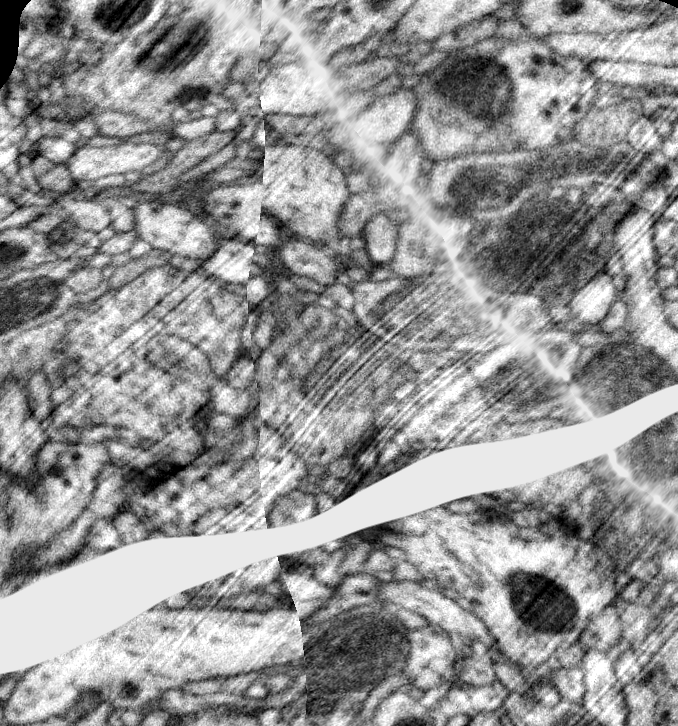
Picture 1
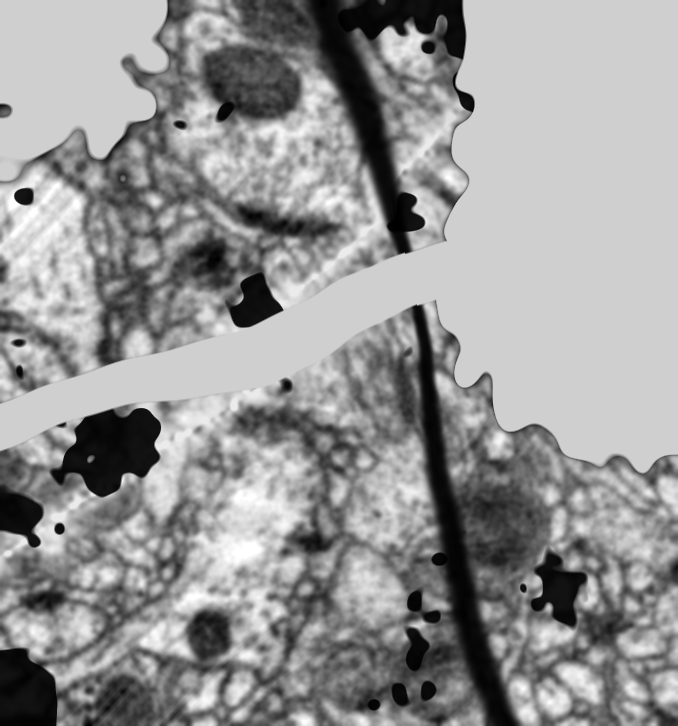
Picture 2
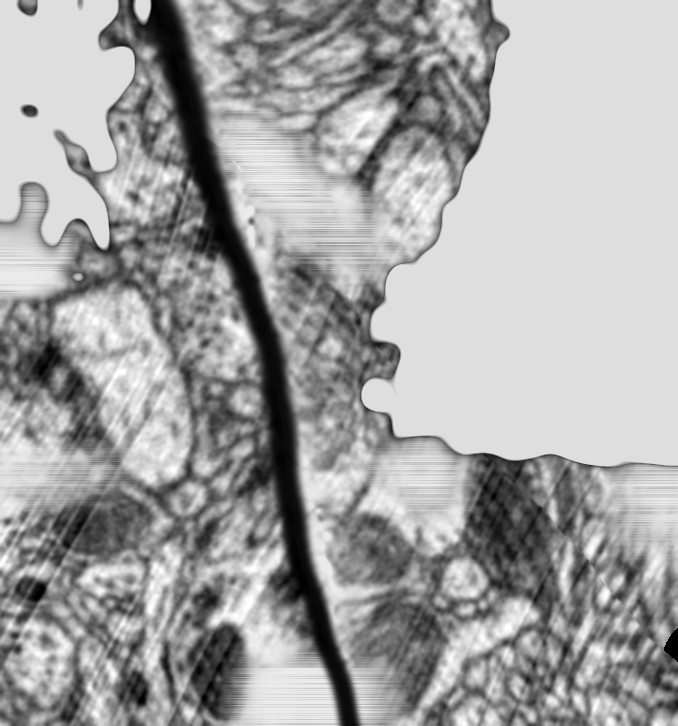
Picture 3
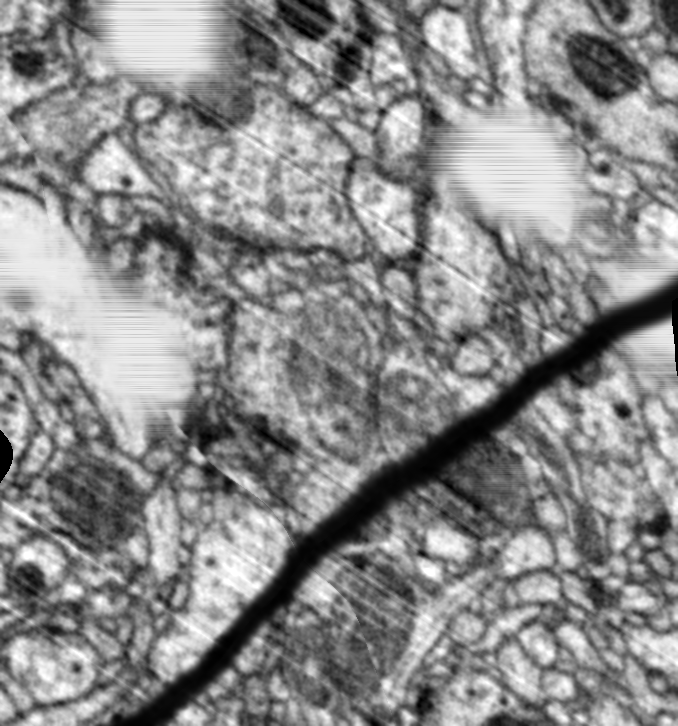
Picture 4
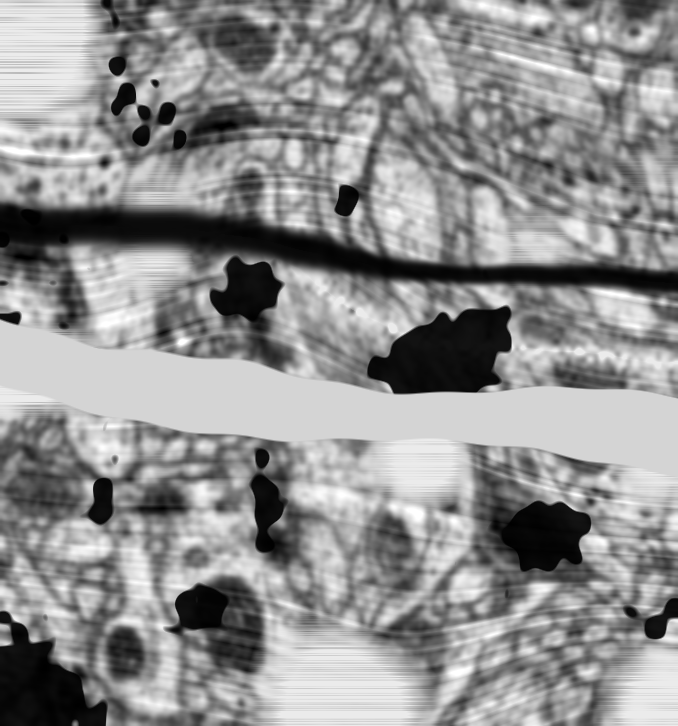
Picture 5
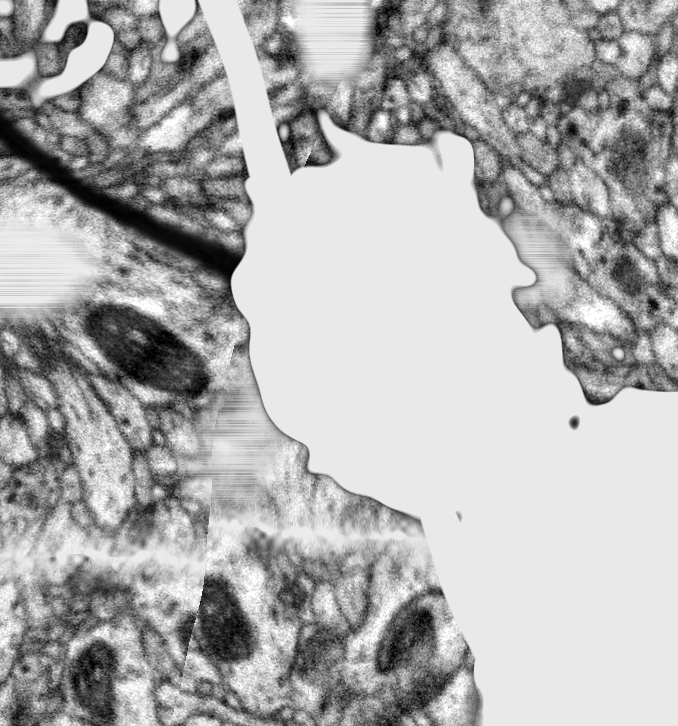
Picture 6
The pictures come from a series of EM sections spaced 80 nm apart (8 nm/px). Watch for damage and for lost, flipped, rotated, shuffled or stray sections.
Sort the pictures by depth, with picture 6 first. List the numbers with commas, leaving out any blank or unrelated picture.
6, 5, 3, 1, 4, 2

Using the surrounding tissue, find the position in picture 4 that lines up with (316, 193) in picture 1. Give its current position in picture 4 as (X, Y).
(464, 280)

